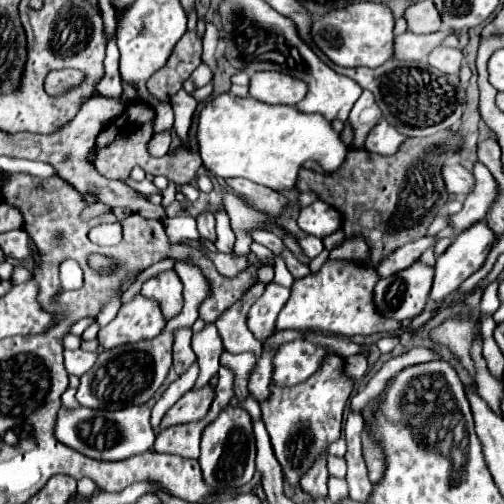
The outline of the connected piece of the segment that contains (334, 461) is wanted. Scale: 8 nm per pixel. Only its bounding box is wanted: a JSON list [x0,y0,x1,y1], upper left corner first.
[326,456,346,478]

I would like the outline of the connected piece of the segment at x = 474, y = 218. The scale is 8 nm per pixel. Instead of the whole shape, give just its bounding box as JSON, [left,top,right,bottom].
[450,162,496,234]

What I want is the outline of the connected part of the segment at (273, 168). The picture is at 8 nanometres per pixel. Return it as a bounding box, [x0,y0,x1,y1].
[198,92,348,190]

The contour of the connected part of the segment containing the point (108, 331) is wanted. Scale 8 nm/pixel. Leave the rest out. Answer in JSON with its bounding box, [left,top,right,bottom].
[98,294,166,348]

